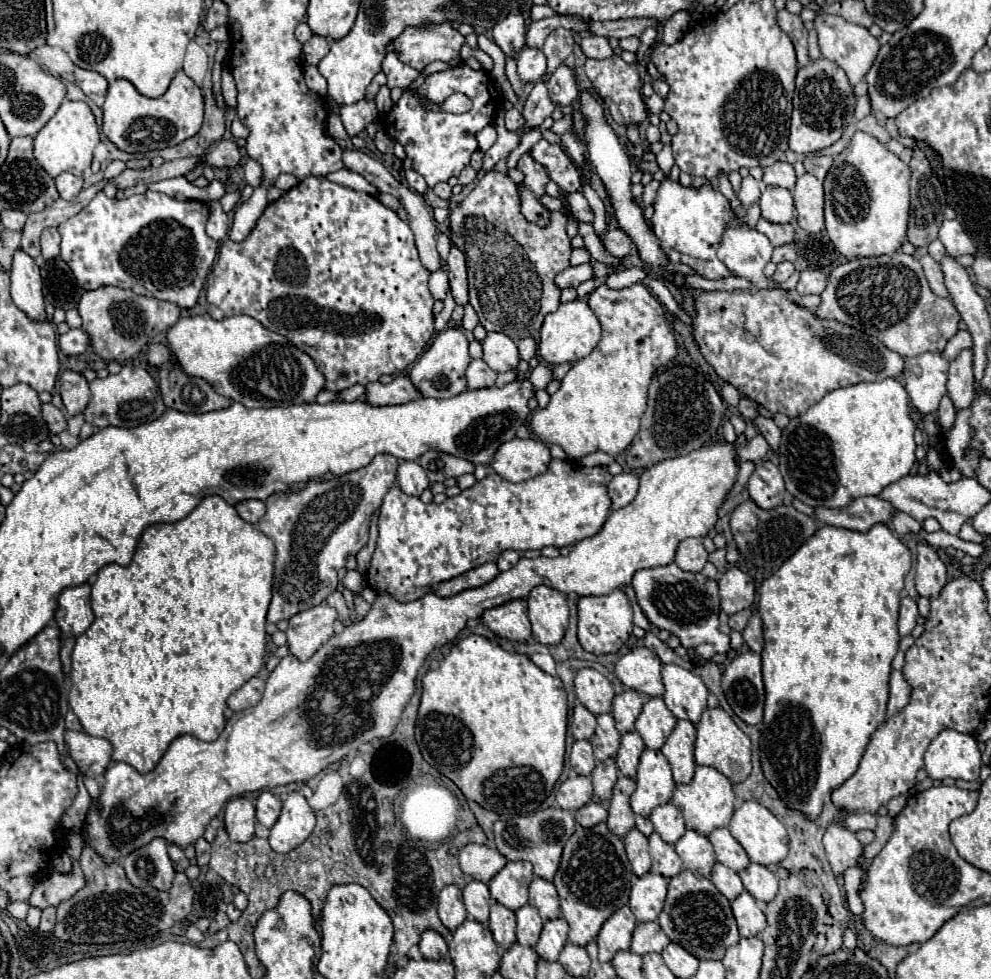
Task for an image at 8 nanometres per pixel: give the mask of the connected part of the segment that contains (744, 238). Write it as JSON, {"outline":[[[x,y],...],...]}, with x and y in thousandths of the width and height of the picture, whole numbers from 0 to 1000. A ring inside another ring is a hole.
{"outline":[[[746,230],[744,234],[732,234],[728,252],[724,256],[726,265],[742,277],[746,283],[752,283],[764,295],[774,295],[776,287],[770,281],[770,273],[778,267],[780,250],[772,240],[762,234]]]}

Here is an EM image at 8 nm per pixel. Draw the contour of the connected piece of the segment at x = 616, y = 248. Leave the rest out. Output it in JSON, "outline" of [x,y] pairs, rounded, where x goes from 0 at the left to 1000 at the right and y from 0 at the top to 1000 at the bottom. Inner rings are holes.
{"outline":[[[615,234],[613,240],[610,240],[608,250],[610,250],[610,254],[613,254],[617,260],[627,263],[627,265],[629,265],[629,263],[635,258],[635,254],[637,254],[637,250],[635,250],[635,240],[633,240],[631,236],[627,236],[627,234]]]}

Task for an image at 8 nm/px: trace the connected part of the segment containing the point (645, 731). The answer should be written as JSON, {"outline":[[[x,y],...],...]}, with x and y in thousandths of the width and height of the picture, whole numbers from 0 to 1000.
{"outline":[[[657,712],[649,720],[645,734],[641,736],[641,747],[649,753],[653,765],[667,765],[677,751],[683,734],[677,730],[667,712]]]}

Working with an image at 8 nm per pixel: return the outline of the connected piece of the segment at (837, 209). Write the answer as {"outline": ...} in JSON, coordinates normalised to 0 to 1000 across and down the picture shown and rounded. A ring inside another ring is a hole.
{"outline":[[[863,136],[859,148],[847,156],[832,181],[832,232],[839,248],[849,260],[859,263],[887,263],[901,260],[909,254],[917,224],[917,171],[899,154],[895,154],[877,136]]]}

